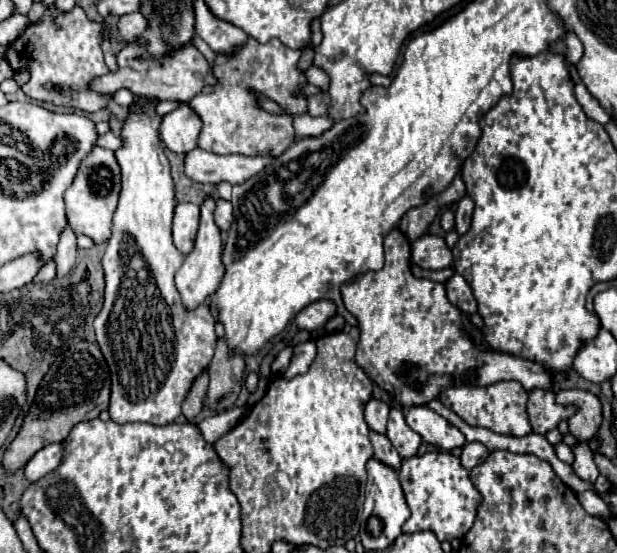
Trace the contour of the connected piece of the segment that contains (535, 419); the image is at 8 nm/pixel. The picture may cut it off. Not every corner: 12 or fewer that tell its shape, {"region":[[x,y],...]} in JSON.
{"region":[[531,390],[531,432],[547,434],[577,412],[555,402],[555,390]]}

